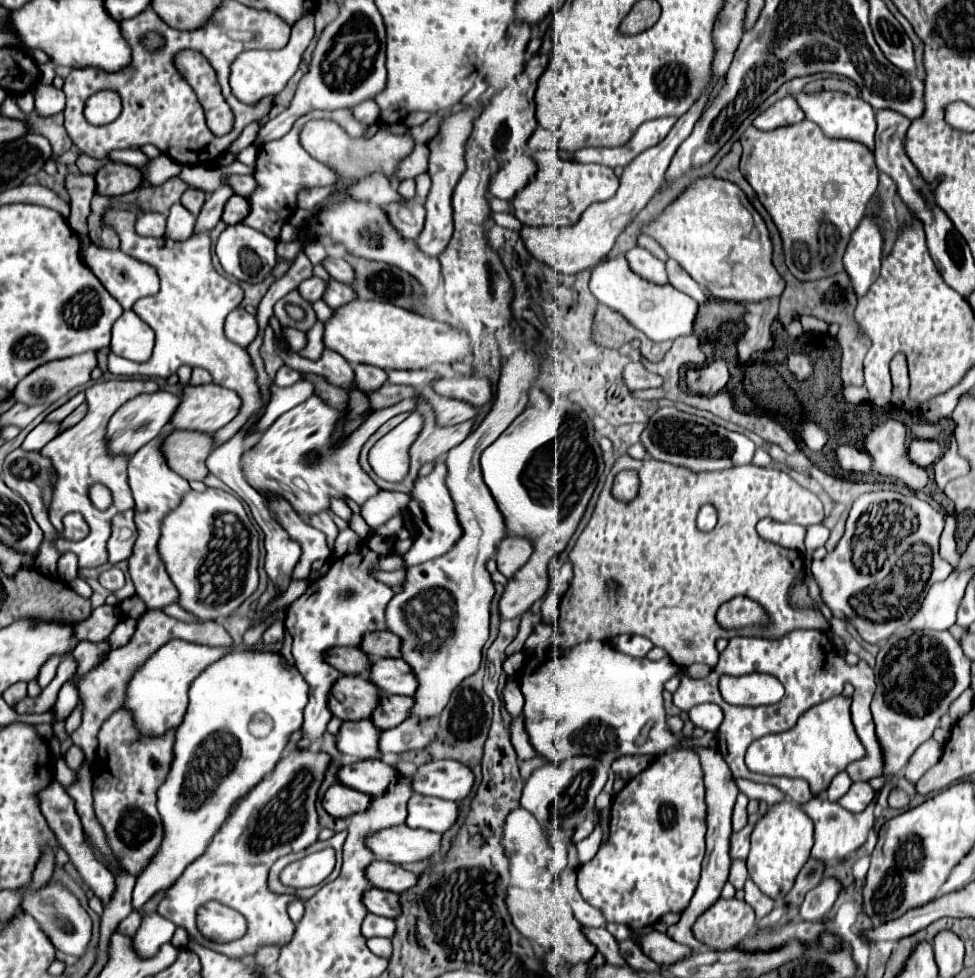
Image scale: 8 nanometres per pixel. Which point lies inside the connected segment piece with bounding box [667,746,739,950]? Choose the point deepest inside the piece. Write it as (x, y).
(720, 789)

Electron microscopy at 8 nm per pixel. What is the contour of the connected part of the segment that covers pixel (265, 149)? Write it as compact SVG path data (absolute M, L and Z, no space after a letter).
M349 108L347 110L333 110L333 112L311 110L305 116L301 116L283 138L263 144L257 152L255 174L253 174L255 180L259 182L259 186L255 192L247 196L248 202L251 202L251 214L243 220L243 224L247 224L247 226L251 226L251 228L255 228L255 230L259 230L271 238L279 238L281 226L295 212L295 206L297 206L295 198L303 186L333 186L337 182L335 171L309 156L299 144L299 132L301 132L303 124L309 120L317 120L317 118L337 122L351 138L361 138L367 132L367 124L357 120Z

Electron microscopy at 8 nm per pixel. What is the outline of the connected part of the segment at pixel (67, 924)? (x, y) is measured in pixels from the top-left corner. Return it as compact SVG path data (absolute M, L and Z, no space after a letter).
M49 886L49 888L41 888L37 892L27 892L23 902L21 902L23 910L27 914L31 914L39 926L43 928L43 932L49 936L49 940L53 942L53 946L65 954L71 954L71 956L85 956L87 952L87 946L91 942L91 918L89 914L81 908L79 900L65 888L61 886Z

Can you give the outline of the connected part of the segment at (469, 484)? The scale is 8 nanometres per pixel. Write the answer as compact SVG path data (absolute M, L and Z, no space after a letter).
M513 352L503 364L497 400L491 412L475 432L445 456L449 468L447 488L455 500L463 536L445 556L411 566L403 582L403 592L395 594L387 606L387 628L401 638L403 660L413 668L419 680L419 690L413 696L413 716L437 716L459 682L471 676L481 664L481 650L489 638L491 602L495 596L495 584L487 572L487 562L495 556L497 544L507 536L507 528L499 506L483 482L479 456L525 410L529 388L537 378L539 352Z

